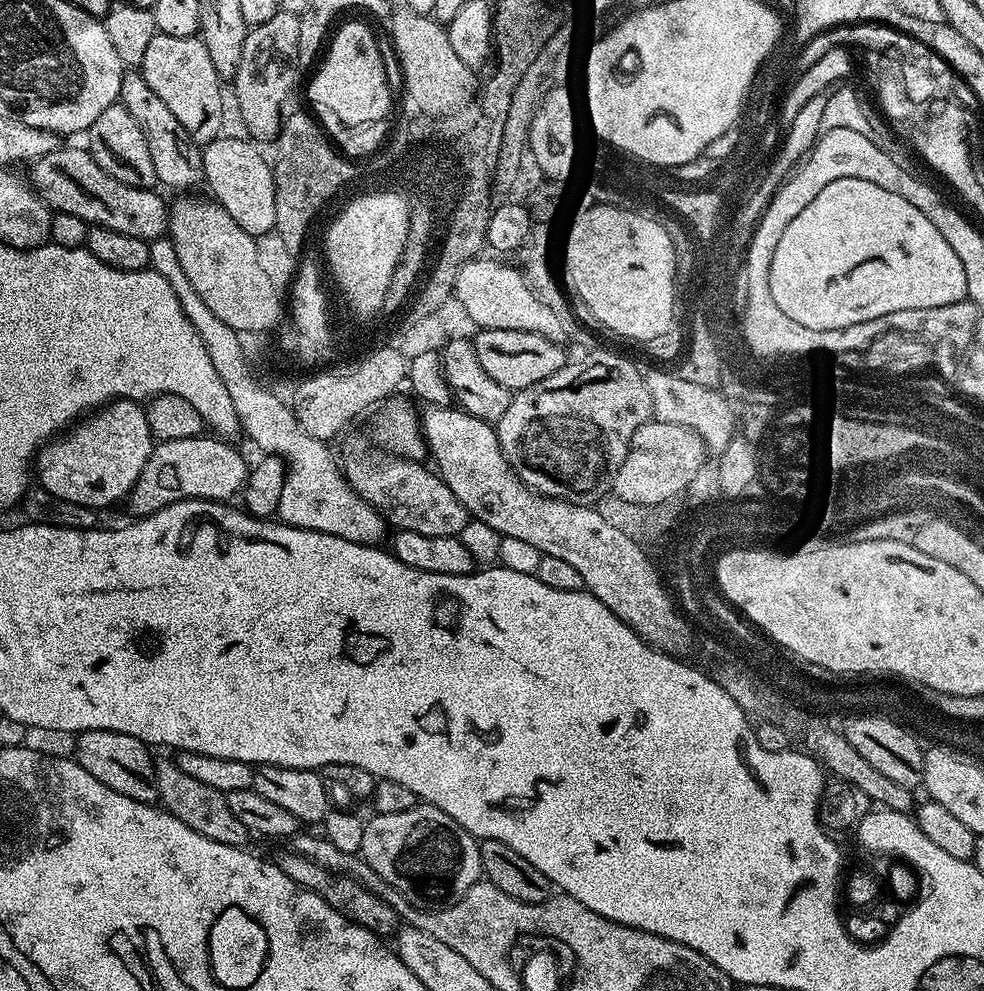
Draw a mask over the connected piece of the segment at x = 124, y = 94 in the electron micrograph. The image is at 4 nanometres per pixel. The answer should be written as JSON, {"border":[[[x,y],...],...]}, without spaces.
{"border":[[[138,70],[125,71],[122,78],[122,90],[119,103],[130,110],[134,122],[142,126],[142,134],[146,134],[146,146],[150,146],[150,158],[154,161],[156,179],[168,188],[196,188],[205,183],[204,154],[201,145],[195,144],[190,134],[174,118],[174,113],[162,103],[162,98],[146,86],[146,78]]]}

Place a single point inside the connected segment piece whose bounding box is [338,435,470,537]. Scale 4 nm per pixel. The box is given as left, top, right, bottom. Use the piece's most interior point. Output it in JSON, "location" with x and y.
{"location":[412,498]}

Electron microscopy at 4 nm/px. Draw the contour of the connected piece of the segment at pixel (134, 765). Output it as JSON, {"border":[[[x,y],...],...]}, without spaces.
{"border":[[[114,730],[82,732],[75,740],[74,759],[78,766],[82,766],[82,770],[86,770],[86,774],[98,778],[98,782],[105,784],[110,790],[118,790],[118,794],[134,798],[134,802],[156,804],[159,801],[156,760],[149,745],[138,738],[130,738],[130,734],[118,734]]]}

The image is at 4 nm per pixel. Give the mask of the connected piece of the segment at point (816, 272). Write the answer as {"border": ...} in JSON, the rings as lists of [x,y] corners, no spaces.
{"border":[[[838,178],[838,182],[830,182],[790,226],[786,226],[782,238],[778,241],[778,250],[770,265],[770,294],[774,294],[774,302],[778,302],[778,310],[786,314],[786,318],[794,318],[802,326],[812,328],[840,328],[840,324],[852,324],[852,320],[868,320],[868,316],[880,316],[880,312],[888,312],[888,308],[899,308],[902,314],[916,304],[937,304],[939,308],[948,310],[967,295],[966,271],[954,250],[950,250],[950,242],[938,234],[938,226],[918,210],[906,198],[898,198],[898,194],[890,194],[890,190],[882,190],[882,186],[874,186],[874,182],[864,182],[862,178]]]}

